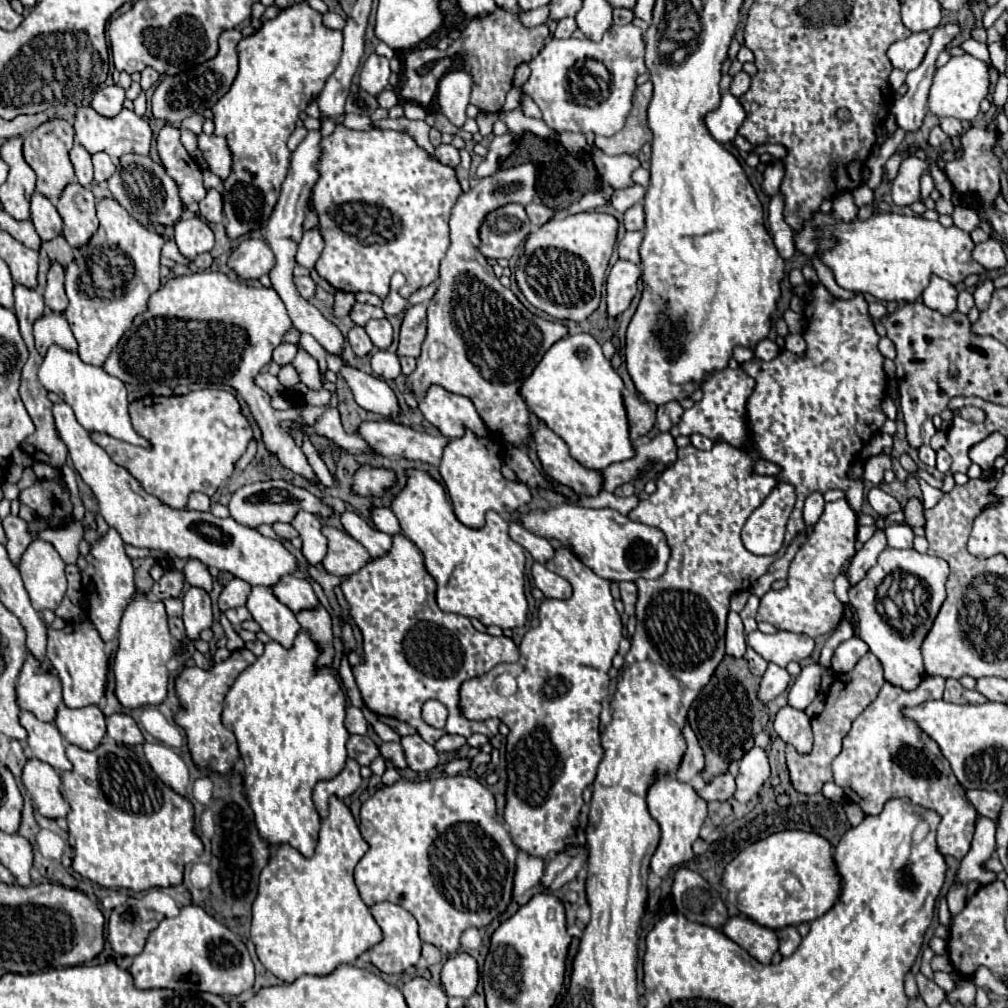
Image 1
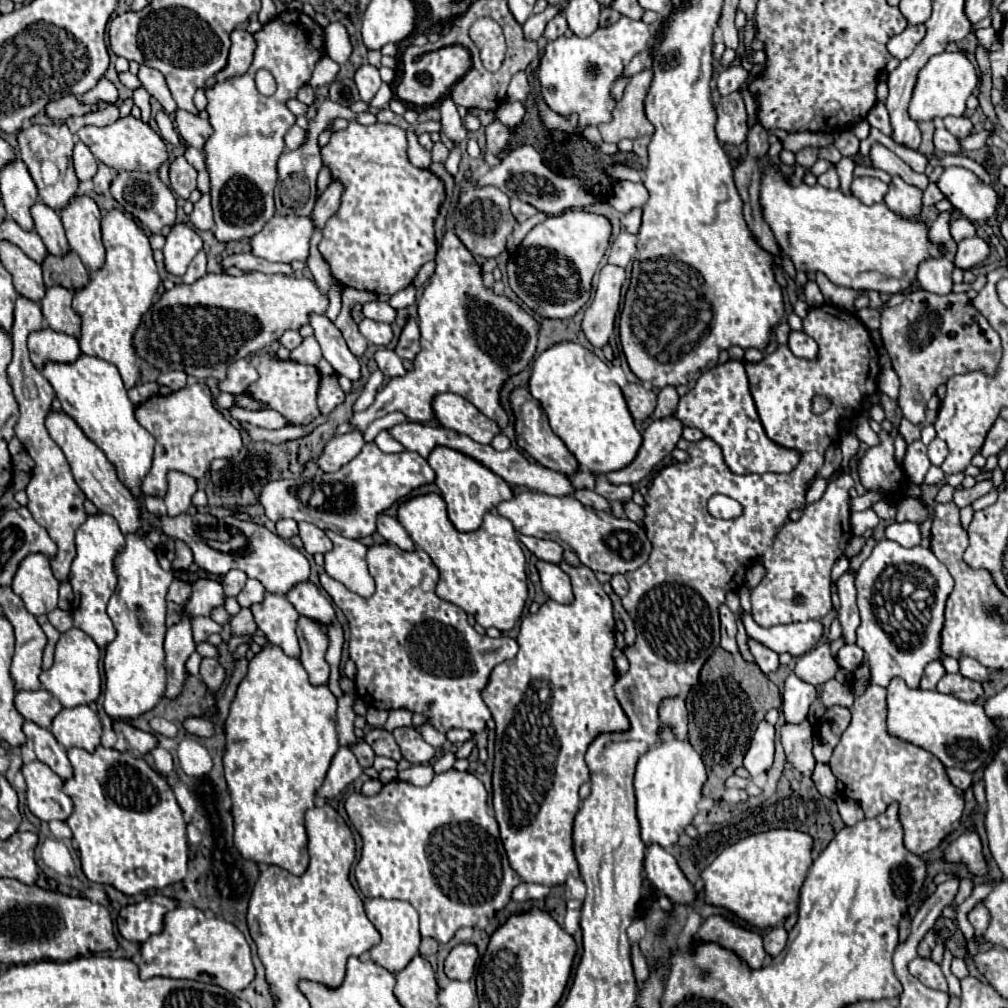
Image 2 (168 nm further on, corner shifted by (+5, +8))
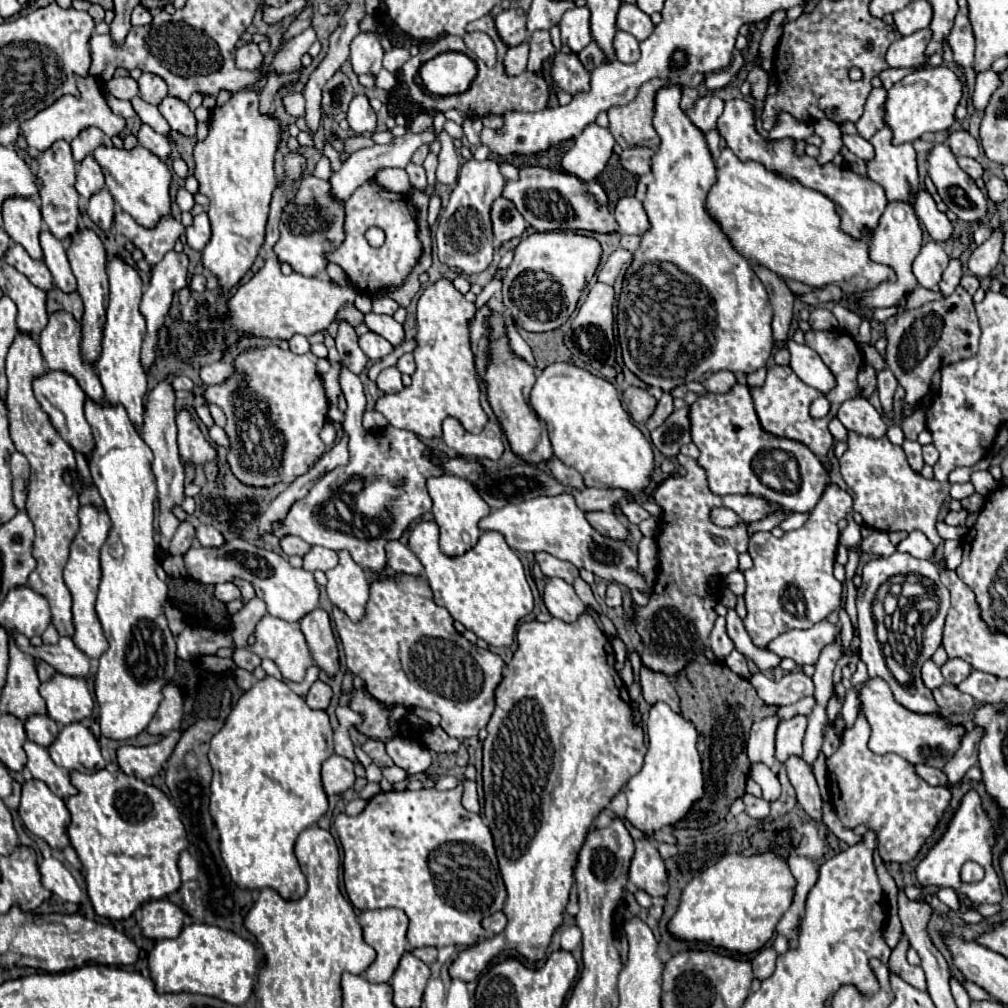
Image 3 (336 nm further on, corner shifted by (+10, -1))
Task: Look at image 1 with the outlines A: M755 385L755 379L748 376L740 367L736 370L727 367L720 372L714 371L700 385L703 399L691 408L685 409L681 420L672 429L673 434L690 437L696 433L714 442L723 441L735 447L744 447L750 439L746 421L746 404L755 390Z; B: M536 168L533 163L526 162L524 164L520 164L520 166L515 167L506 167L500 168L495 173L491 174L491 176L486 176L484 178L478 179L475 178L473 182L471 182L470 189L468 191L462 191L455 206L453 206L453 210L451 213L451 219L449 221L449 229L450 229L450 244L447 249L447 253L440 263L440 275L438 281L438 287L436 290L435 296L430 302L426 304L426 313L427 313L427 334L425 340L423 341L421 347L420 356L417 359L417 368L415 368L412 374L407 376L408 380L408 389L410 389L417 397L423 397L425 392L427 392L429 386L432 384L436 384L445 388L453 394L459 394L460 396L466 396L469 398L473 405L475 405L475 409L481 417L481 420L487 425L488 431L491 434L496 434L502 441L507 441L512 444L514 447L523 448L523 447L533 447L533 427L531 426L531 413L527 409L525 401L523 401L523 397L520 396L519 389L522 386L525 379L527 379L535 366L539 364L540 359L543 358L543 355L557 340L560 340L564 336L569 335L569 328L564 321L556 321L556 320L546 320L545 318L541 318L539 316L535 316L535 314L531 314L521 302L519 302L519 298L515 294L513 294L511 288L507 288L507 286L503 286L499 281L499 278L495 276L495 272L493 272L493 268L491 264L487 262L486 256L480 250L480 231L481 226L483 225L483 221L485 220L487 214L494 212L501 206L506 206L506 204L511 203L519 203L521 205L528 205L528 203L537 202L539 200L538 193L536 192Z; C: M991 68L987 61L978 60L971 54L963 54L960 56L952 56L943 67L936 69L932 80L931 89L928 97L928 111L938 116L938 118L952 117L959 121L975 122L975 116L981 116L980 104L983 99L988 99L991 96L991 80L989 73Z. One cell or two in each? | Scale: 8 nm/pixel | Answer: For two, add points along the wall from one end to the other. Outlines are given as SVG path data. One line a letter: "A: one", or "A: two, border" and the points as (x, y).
A: one
B: one
C: one

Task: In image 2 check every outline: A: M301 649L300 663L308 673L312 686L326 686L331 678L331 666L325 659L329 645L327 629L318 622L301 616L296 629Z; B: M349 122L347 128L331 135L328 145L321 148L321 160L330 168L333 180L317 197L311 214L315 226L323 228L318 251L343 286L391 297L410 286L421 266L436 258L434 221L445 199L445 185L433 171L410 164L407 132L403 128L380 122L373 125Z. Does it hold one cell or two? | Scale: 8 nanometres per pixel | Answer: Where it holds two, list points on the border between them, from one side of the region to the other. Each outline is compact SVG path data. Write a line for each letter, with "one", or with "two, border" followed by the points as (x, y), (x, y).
A: one
B: two, border (333, 179), (338, 178), (344, 184), (344, 192), (340, 197), (339, 207), (323, 227)

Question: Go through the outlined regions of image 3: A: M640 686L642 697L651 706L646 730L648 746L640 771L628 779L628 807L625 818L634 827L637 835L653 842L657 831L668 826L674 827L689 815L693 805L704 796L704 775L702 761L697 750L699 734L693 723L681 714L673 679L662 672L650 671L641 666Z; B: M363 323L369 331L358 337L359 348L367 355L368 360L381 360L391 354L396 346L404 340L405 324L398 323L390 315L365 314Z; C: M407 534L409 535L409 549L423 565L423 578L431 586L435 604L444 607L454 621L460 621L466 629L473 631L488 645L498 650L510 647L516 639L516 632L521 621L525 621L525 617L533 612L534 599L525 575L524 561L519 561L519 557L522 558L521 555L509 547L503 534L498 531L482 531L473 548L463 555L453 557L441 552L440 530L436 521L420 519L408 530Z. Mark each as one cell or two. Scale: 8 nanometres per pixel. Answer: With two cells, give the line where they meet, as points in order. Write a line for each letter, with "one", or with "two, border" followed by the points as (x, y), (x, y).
A: two, border (651, 706), (655, 702), (662, 701), (680, 714)
B: two, border (369, 331), (380, 334), (394, 347)
C: one

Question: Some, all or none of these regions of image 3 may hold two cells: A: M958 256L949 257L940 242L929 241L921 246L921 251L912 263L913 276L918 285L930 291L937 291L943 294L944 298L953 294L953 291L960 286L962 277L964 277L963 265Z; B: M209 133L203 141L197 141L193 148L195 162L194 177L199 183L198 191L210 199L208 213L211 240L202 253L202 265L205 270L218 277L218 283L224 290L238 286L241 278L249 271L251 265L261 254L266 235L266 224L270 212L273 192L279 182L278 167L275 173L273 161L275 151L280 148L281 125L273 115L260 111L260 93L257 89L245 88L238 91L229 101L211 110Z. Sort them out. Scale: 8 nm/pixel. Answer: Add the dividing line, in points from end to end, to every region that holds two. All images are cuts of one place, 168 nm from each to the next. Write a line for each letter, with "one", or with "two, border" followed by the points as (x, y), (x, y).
A: two, border (950, 257), (942, 271), (939, 284), (940, 290)
B: one

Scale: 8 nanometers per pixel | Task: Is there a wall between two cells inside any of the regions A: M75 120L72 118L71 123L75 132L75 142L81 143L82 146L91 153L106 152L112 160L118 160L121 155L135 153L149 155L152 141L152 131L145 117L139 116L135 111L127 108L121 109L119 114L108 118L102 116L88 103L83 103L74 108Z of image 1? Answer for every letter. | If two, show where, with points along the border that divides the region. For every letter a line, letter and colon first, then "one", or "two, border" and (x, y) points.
A: one

